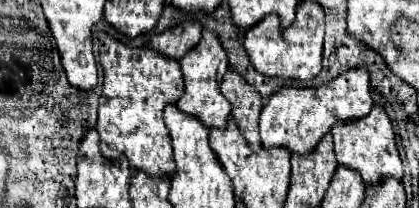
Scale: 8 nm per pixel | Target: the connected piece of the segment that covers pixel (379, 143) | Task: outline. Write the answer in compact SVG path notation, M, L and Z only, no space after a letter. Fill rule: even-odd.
M374 106L372 112L362 122L354 122L354 126L336 126L332 136L334 136L334 154L338 164L358 172L366 186L376 186L386 176L402 180L402 162L394 140L394 130L384 108Z

